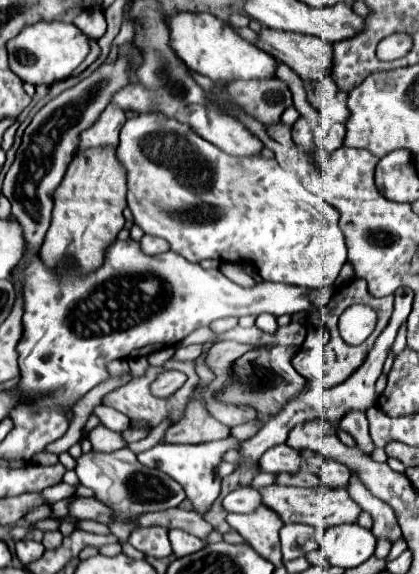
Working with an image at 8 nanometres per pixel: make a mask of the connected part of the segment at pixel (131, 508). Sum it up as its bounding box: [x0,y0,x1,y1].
[74,448,184,540]

